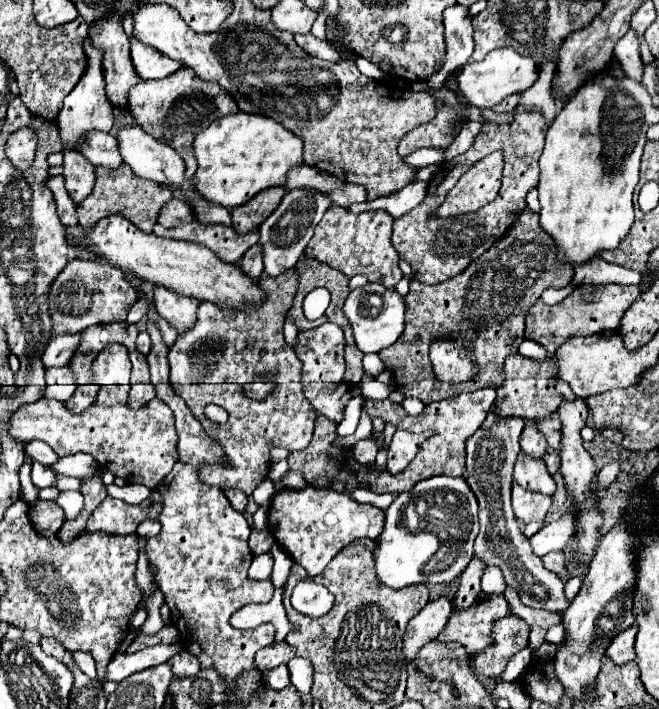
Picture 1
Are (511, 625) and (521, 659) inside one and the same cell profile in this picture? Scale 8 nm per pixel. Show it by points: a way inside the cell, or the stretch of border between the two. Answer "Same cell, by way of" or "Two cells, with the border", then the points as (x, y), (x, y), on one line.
Two cells, with the border (498, 676), (504, 672), (507, 663), (518, 651), (529, 646)

